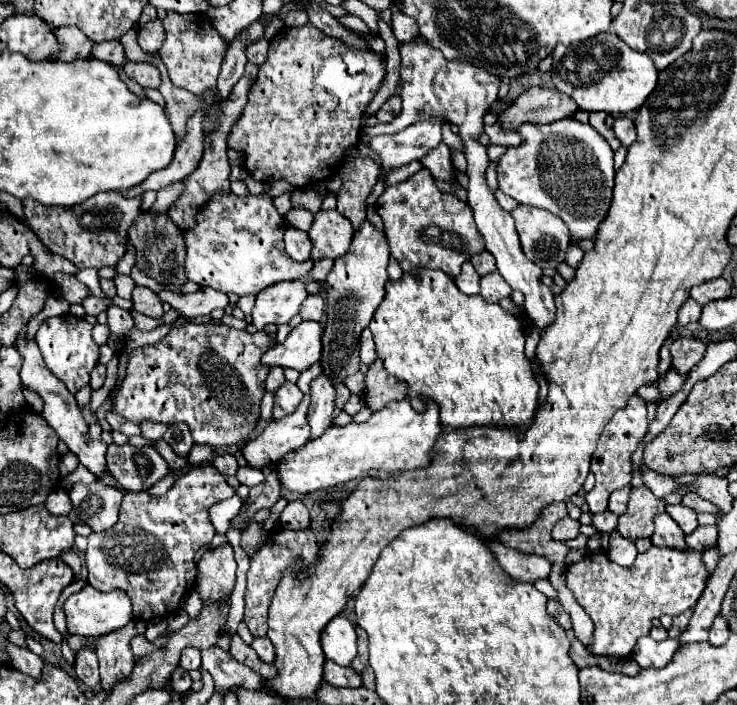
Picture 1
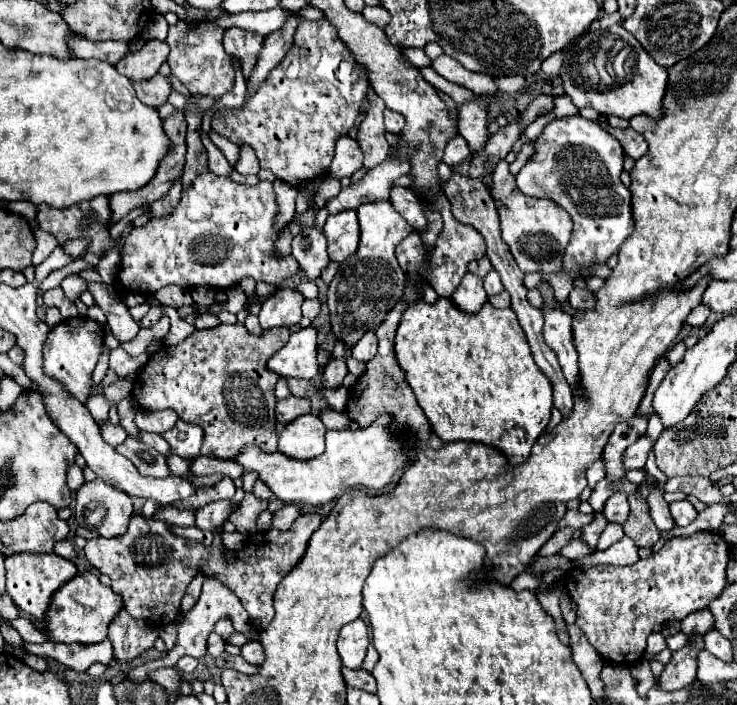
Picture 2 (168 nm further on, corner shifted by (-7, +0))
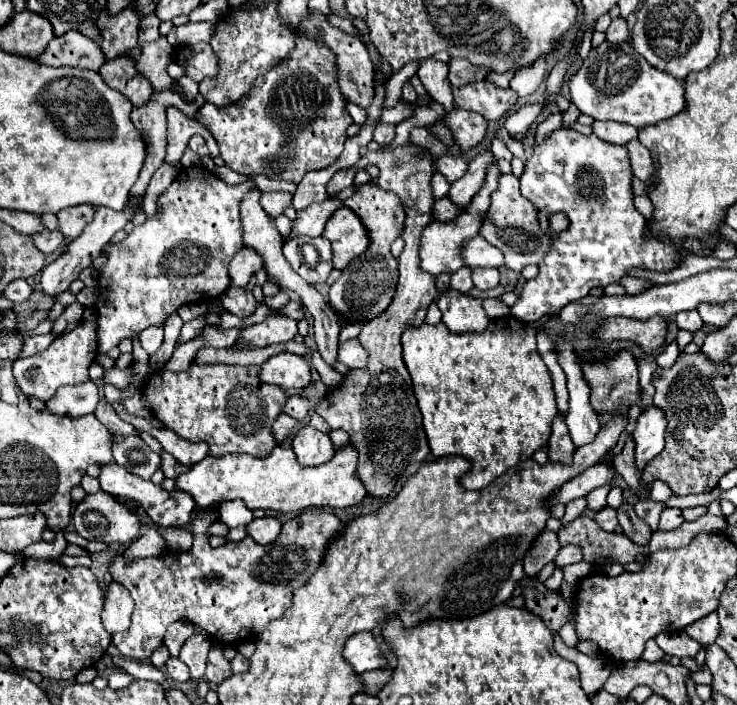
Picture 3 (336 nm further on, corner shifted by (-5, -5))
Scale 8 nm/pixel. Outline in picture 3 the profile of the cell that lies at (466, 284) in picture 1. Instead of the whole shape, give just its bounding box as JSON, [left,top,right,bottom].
[436,289,490,333]

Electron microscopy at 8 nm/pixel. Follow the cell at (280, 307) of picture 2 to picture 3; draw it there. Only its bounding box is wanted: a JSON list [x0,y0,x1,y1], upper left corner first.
[240,313,298,347]

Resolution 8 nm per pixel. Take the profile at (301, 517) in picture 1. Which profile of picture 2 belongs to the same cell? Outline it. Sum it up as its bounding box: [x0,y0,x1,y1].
[272,506,300,530]

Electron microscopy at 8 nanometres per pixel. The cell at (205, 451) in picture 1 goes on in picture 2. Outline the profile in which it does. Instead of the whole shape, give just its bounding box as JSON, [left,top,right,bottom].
[166,454,190,476]

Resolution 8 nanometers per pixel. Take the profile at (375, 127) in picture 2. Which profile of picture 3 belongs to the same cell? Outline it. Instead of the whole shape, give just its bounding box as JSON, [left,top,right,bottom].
[300,11,374,109]

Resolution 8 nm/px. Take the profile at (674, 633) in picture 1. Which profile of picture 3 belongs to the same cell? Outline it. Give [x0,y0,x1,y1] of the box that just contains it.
[684,613,718,645]

